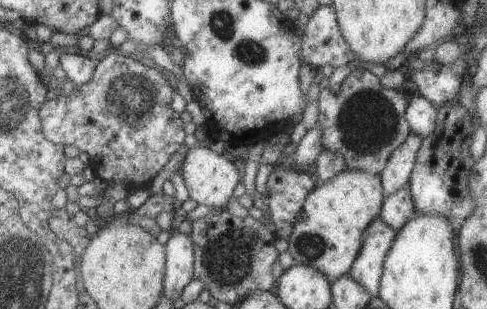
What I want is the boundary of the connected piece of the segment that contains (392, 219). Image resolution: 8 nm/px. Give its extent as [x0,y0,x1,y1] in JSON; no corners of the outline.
[380,186,417,233]

